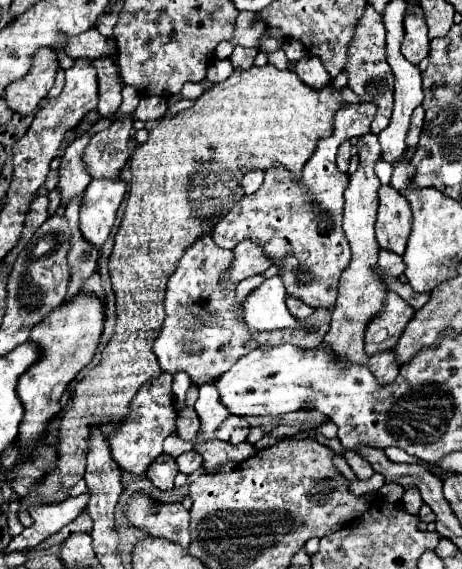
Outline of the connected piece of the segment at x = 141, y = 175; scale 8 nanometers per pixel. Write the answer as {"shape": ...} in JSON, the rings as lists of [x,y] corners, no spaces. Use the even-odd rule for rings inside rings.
{"shape":[[[253,66],[249,70],[235,70],[225,82],[209,86],[191,108],[181,110],[175,116],[165,116],[149,130],[149,140],[139,144],[129,160],[131,170],[131,186],[129,198],[125,206],[125,216],[121,226],[115,234],[113,254],[109,258],[109,276],[115,292],[115,306],[117,306],[117,324],[115,334],[107,342],[103,350],[101,362],[87,372],[83,380],[75,386],[73,406],[65,412],[63,422],[59,426],[59,466],[45,476],[41,484],[33,488],[33,492],[21,500],[19,520],[23,526],[31,524],[31,516],[27,506],[35,502],[61,502],[69,496],[73,484],[77,484],[85,474],[85,452],[87,452],[87,438],[89,428],[99,426],[103,422],[119,422],[129,414],[129,402],[135,396],[137,388],[155,376],[161,374],[161,366],[157,356],[153,354],[153,340],[161,330],[161,320],[165,318],[163,312],[163,298],[165,298],[165,284],[169,276],[175,272],[179,258],[191,246],[191,238],[185,238],[185,230],[193,230],[193,200],[189,200],[189,192],[193,192],[193,172],[197,168],[205,168],[205,164],[221,164],[221,168],[229,168],[233,174],[243,176],[249,170],[267,170],[271,166],[285,166],[293,172],[293,176],[301,176],[303,164],[313,154],[313,148],[319,138],[333,134],[333,116],[337,108],[341,108],[341,96],[333,88],[313,90],[299,80],[299,76],[291,70],[277,70],[275,66]]]}

